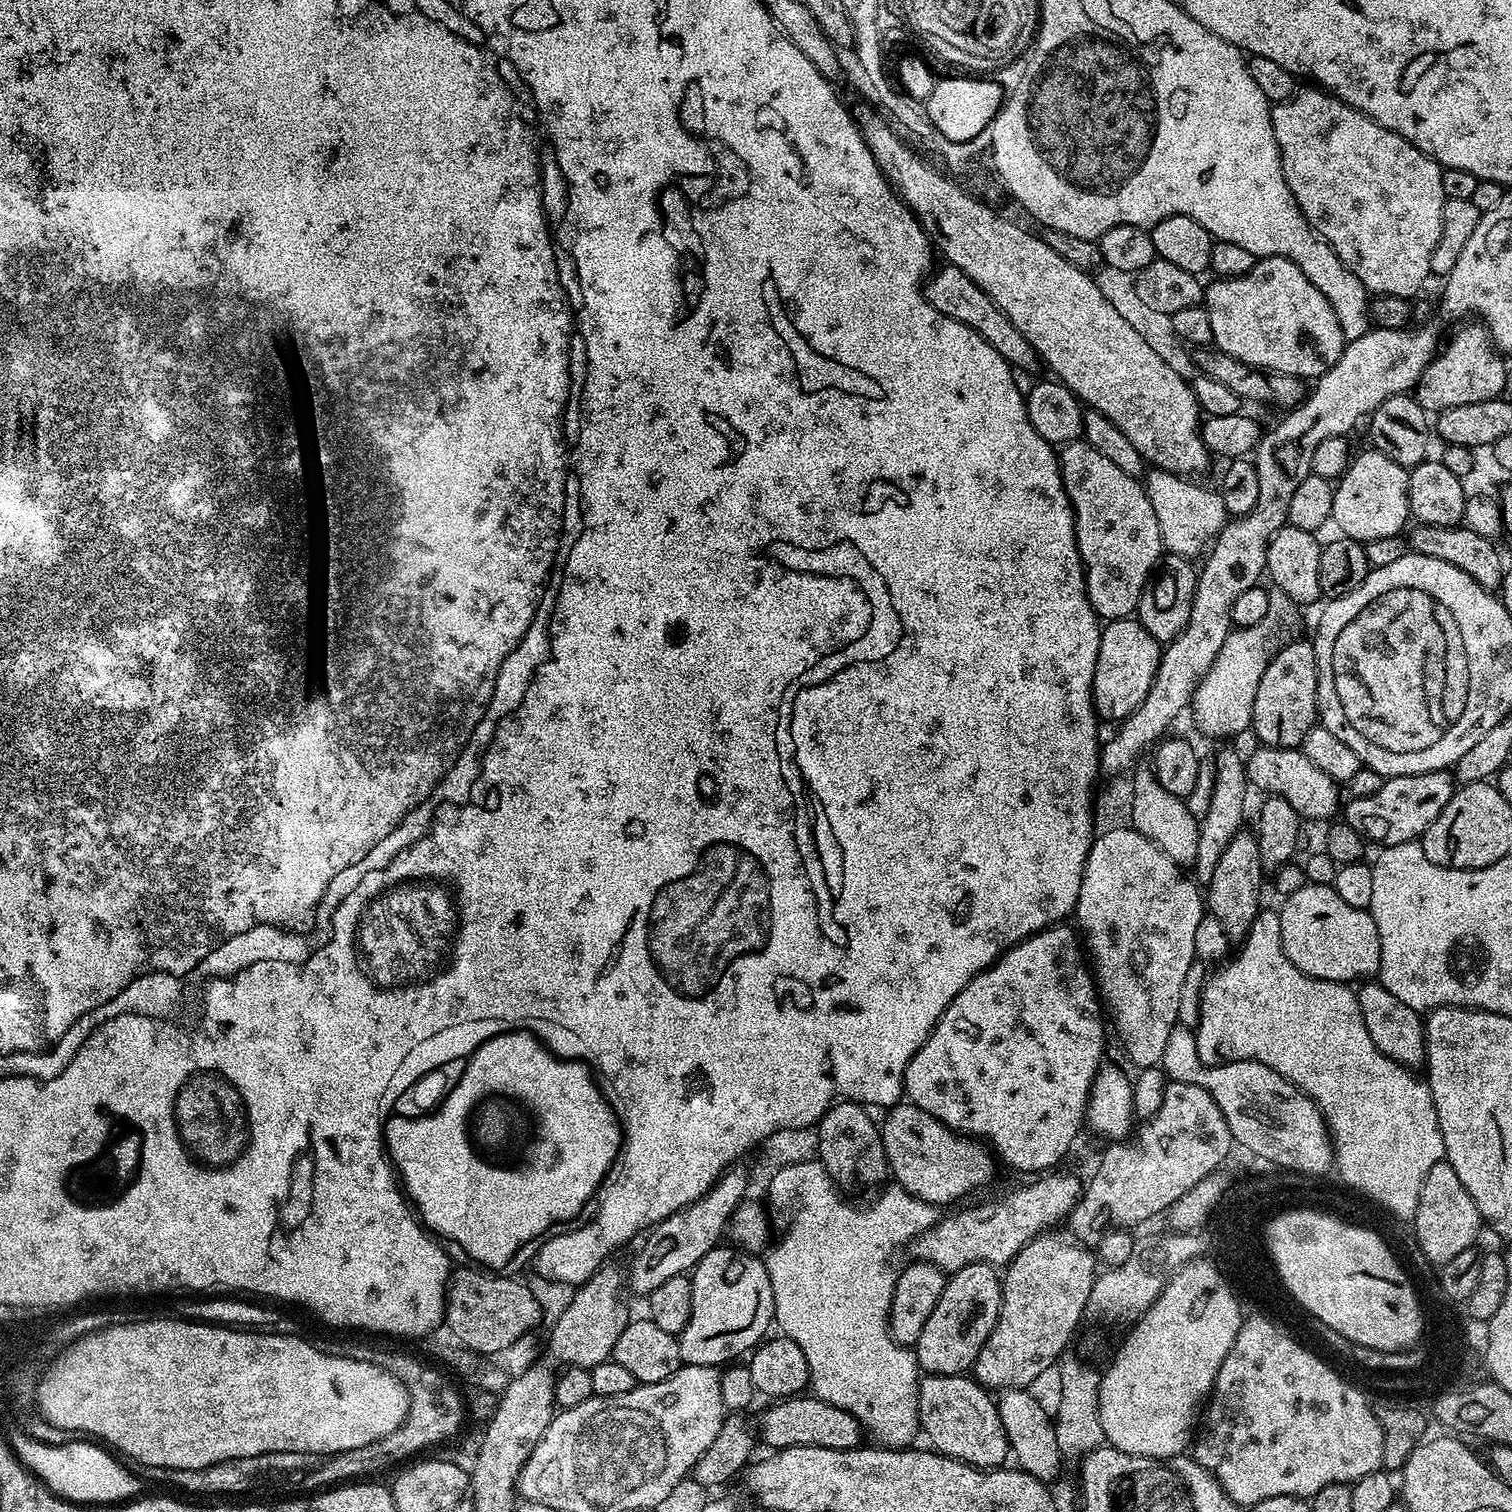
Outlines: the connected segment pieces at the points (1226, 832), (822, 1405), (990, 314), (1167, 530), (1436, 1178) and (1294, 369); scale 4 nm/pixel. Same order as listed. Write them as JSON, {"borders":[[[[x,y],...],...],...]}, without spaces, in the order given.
{"borders":[[[[1232,748],[1219,750],[1214,759],[1215,786],[1211,795],[1210,807],[1206,814],[1200,818],[1200,830],[1198,840],[1198,854],[1194,865],[1195,881],[1206,886],[1213,877],[1214,869],[1234,834],[1243,827],[1244,808],[1246,806],[1246,790],[1248,791],[1249,779],[1243,755],[1240,756]]],[[[801,1394],[780,1398],[769,1404],[772,1405],[760,1416],[760,1432],[758,1428],[759,1439],[763,1443],[765,1440],[770,1446],[769,1449],[779,1450],[782,1448],[797,1448],[798,1446],[822,1446],[830,1450],[846,1450],[847,1448],[861,1447],[862,1440],[860,1440],[860,1436],[862,1437],[862,1429],[858,1418],[854,1418],[854,1414],[850,1414],[830,1402],[819,1400],[815,1394]]],[[[945,263],[943,267],[937,267],[923,285],[922,291],[928,304],[934,306],[934,310],[946,314],[946,318],[954,318],[970,326],[970,330],[980,335],[985,344],[994,346],[994,350],[998,350],[998,354],[1002,354],[1004,361],[1013,369],[1030,367],[1032,360],[1034,361],[1030,342],[1008,321],[1004,311],[962,269],[949,263]]],[[[1164,468],[1149,471],[1146,476],[1150,506],[1154,506],[1160,536],[1164,539],[1165,549],[1173,556],[1193,558],[1200,551],[1203,553],[1229,519],[1219,491],[1212,489],[1211,492],[1192,480],[1195,479],[1179,472],[1167,472]]],[[[1447,1162],[1430,1166],[1426,1182],[1422,1182],[1422,1194],[1418,1198],[1418,1210],[1414,1217],[1415,1224],[1420,1252],[1433,1266],[1450,1262],[1450,1258],[1455,1258],[1462,1254],[1462,1250],[1477,1243],[1476,1235],[1482,1229],[1478,1206],[1474,1206],[1474,1198],[1470,1198],[1466,1186],[1462,1186],[1458,1174],[1454,1174],[1454,1166]]],[[[1265,256],[1257,259],[1256,265],[1242,274],[1242,278],[1216,278],[1211,282],[1213,284],[1209,283],[1204,289],[1202,306],[1206,314],[1210,314],[1212,344],[1219,351],[1255,368],[1268,368],[1271,372],[1301,378],[1318,378],[1338,362],[1346,343],[1342,326],[1338,326],[1338,314],[1334,314],[1334,306],[1330,306],[1322,290],[1318,290],[1294,262],[1281,256]]]]}

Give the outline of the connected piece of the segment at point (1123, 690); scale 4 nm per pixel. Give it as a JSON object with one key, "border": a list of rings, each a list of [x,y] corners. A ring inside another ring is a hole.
{"border":[[[1139,619],[1110,620],[1101,627],[1098,662],[1092,683],[1092,706],[1101,721],[1122,722],[1142,706],[1146,694],[1150,694],[1154,674],[1158,674],[1161,651],[1161,641],[1152,637],[1140,625]]]}

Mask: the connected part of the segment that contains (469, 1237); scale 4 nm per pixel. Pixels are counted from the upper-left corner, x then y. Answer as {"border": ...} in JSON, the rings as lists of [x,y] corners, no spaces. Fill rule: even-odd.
{"border":[[[517,1030],[515,1032],[500,1032],[494,1038],[481,1042],[472,1051],[472,1055],[467,1057],[465,1072],[453,1089],[450,1090],[448,1096],[439,1103],[438,1110],[431,1111],[428,1115],[420,1117],[389,1115],[384,1126],[384,1142],[387,1155],[390,1157],[391,1163],[394,1165],[395,1171],[398,1173],[399,1179],[402,1181],[403,1187],[406,1189],[407,1195],[410,1197],[411,1203],[414,1205],[415,1211],[418,1213],[419,1219],[422,1221],[425,1229],[431,1230],[437,1237],[443,1238],[445,1241],[453,1240],[472,1259],[469,1261],[475,1262],[477,1265],[483,1266],[488,1270],[500,1270],[503,1269],[500,1268],[503,1264],[511,1262],[512,1255],[523,1244],[530,1243],[535,1236],[541,1235],[540,1237],[543,1237],[549,1231],[547,1228],[551,1224],[560,1224],[563,1220],[574,1219],[587,1206],[588,1199],[591,1196],[593,1199],[599,1193],[605,1176],[608,1175],[608,1172],[612,1168],[612,1163],[616,1160],[616,1155],[620,1153],[622,1125],[616,1115],[616,1111],[612,1109],[611,1104],[608,1103],[608,1099],[604,1097],[597,1077],[589,1065],[579,1060],[565,1060],[558,1057],[537,1036],[533,1036],[530,1032]],[[489,1098],[507,1098],[512,1102],[521,1100],[536,1115],[536,1137],[533,1138],[532,1145],[528,1148],[528,1157],[525,1158],[524,1164],[518,1165],[517,1168],[495,1168],[494,1165],[487,1164],[483,1160],[485,1157],[477,1151],[473,1141],[470,1139],[471,1114],[475,1111],[477,1105]]]}

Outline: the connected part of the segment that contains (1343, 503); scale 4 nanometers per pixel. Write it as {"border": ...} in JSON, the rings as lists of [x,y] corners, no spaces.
{"border":[[[1367,450],[1355,457],[1349,463],[1343,476],[1334,484],[1334,506],[1332,507],[1333,525],[1340,527],[1339,531],[1352,540],[1367,542],[1374,538],[1390,538],[1401,535],[1405,530],[1404,523],[1409,523],[1408,510],[1408,473],[1409,469],[1402,467],[1394,458],[1386,458],[1386,454],[1375,450]]]}

